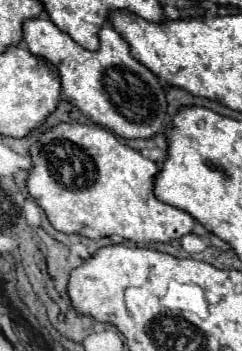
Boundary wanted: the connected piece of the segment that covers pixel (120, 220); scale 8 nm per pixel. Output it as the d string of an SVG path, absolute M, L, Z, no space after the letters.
M58 123L52 129L44 131L38 141L30 147L30 159L32 169L26 177L26 189L30 197L44 209L52 227L66 235L82 235L94 239L120 235L122 239L134 243L166 243L186 233L192 233L194 219L186 211L158 201L152 193L154 175L160 171L158 163L142 157L132 147L122 145L108 129L100 125Z

